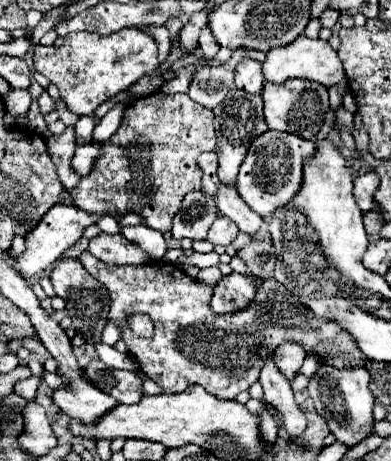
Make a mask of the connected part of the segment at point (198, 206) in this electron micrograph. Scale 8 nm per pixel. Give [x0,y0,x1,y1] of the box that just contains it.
[173,191,219,239]

